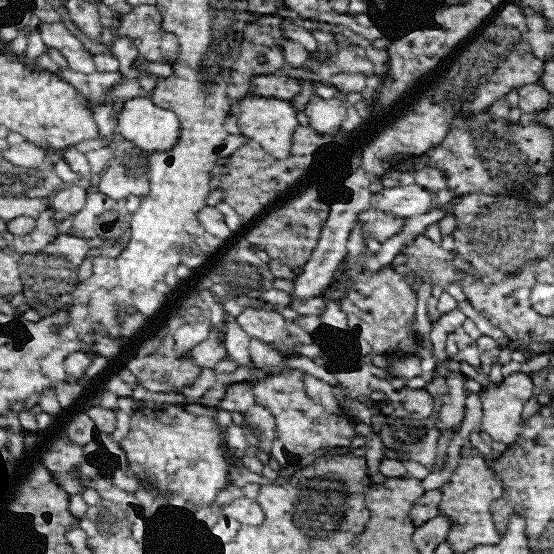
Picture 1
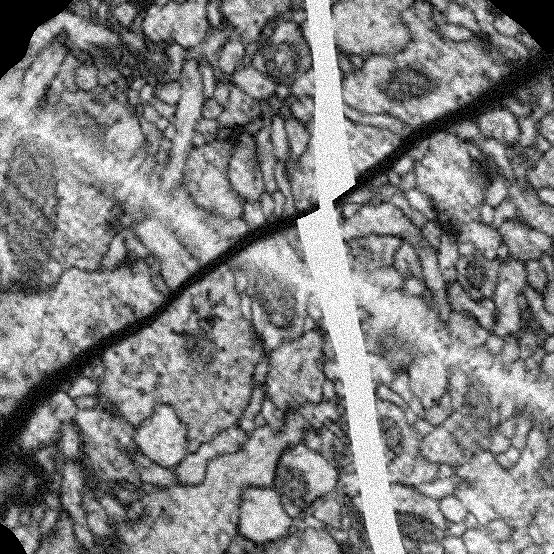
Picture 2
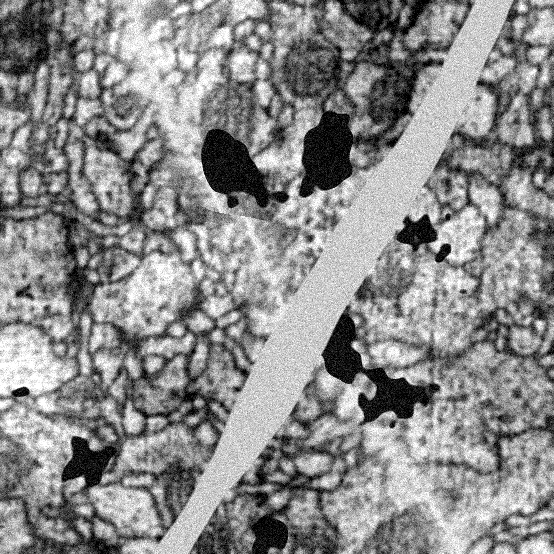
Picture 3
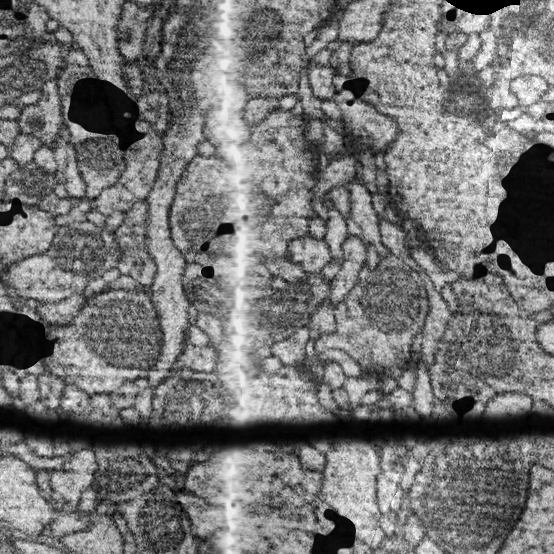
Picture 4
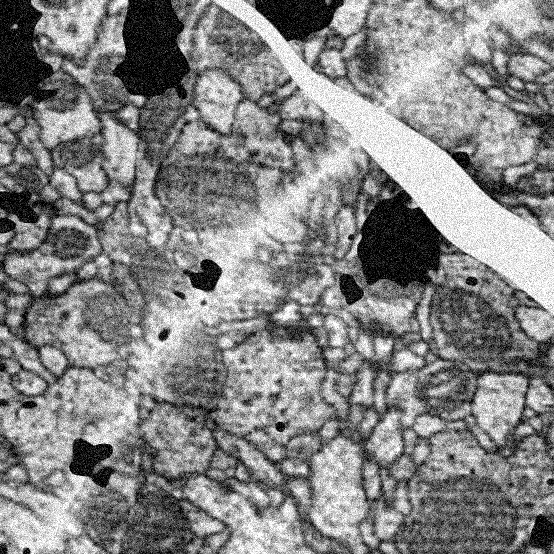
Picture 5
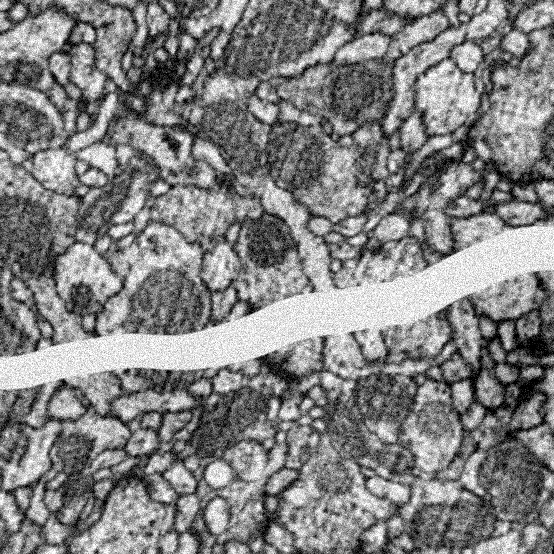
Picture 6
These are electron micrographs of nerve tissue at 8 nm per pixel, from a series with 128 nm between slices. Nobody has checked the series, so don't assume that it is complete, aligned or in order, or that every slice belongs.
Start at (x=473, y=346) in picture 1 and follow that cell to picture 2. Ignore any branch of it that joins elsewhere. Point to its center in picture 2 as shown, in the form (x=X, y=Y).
(x=171, y=93)

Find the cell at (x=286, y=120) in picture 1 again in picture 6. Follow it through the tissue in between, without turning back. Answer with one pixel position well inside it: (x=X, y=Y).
(x=83, y=277)

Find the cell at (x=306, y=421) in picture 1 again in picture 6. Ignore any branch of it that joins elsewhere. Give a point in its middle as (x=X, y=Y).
(x=396, y=265)

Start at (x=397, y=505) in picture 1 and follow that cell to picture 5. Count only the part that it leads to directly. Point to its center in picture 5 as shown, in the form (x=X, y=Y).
(x=338, y=507)

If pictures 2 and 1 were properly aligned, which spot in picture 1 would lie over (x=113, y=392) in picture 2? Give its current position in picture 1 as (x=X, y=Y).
(x=325, y=130)

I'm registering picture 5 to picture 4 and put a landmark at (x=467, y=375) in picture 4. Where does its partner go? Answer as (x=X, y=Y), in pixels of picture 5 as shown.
(x=460, y=356)

